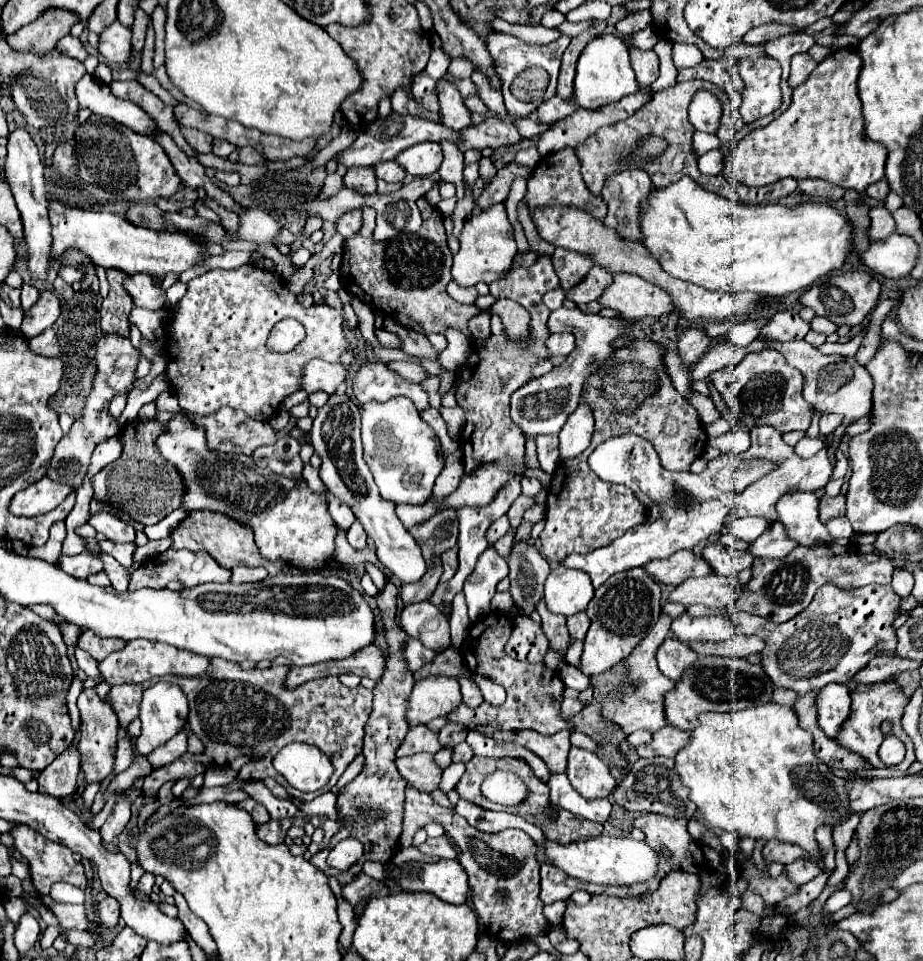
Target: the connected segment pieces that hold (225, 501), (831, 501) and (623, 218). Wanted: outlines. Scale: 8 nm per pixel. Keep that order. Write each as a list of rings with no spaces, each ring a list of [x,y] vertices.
[[[177,413],[175,419],[167,423],[167,433],[163,433],[157,439],[157,449],[167,461],[171,461],[179,469],[181,477],[185,479],[187,493],[183,497],[183,507],[187,511],[211,509],[211,511],[225,513],[241,523],[249,523],[251,529],[255,531],[255,543],[259,551],[269,561],[283,559],[283,561],[289,561],[291,565],[297,565],[299,569],[315,569],[315,573],[321,573],[327,561],[331,561],[331,555],[335,551],[337,527],[327,511],[327,489],[321,493],[315,493],[309,489],[305,481],[291,481],[271,473],[269,469],[257,467],[253,459],[247,455],[209,451],[203,429],[193,427],[189,417],[183,417],[181,413]]]
[[[837,495],[837,497],[821,497],[821,521],[827,523],[833,517],[845,515],[845,495]]]
[[[643,169],[617,171],[607,177],[601,197],[609,205],[609,213],[603,223],[613,227],[625,239],[639,239],[639,203],[647,199],[651,189],[651,179]]]

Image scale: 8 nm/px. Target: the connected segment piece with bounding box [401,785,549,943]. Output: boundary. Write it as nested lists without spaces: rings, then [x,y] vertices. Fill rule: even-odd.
[[[407,785],[405,795],[407,801],[401,847],[411,845],[413,835],[419,827],[425,827],[429,821],[441,823],[447,835],[453,839],[453,843],[461,849],[459,863],[469,875],[471,901],[477,911],[477,917],[493,935],[499,937],[499,941],[519,943],[523,939],[533,939],[535,935],[549,931],[549,923],[543,917],[543,903],[539,899],[539,863],[535,859],[537,845],[527,833],[519,829],[507,829],[493,835],[481,833],[473,829],[455,811],[437,805],[429,793],[417,791],[415,787]]]

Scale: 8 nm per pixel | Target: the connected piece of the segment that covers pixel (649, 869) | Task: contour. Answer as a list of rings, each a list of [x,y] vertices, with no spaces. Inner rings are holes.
[[[599,835],[593,839],[577,843],[555,843],[543,841],[543,861],[555,865],[563,873],[575,879],[583,879],[599,885],[633,885],[651,879],[657,873],[657,855],[645,841],[633,841],[627,837],[607,837]]]

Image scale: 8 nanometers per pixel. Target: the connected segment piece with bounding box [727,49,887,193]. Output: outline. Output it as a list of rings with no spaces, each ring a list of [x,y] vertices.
[[[837,49],[827,59],[823,59],[809,75],[809,79],[793,89],[793,101],[785,113],[781,113],[769,125],[751,131],[731,149],[731,155],[727,159],[729,179],[735,183],[743,183],[747,187],[763,187],[785,177],[793,179],[811,177],[811,179],[823,179],[843,189],[855,189],[857,193],[863,193],[873,181],[883,179],[887,149],[881,143],[867,139],[863,129],[861,101],[857,89],[861,67],[863,59],[853,49]]]

